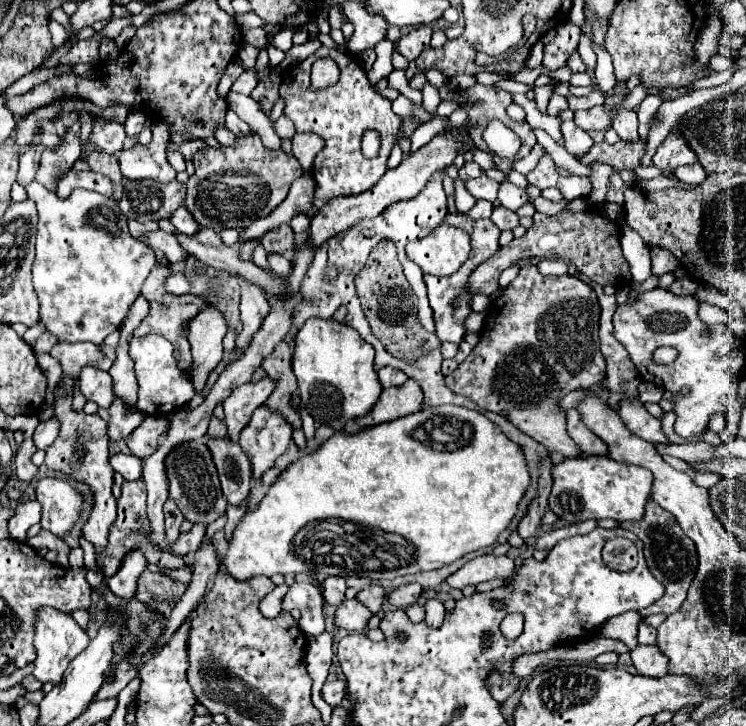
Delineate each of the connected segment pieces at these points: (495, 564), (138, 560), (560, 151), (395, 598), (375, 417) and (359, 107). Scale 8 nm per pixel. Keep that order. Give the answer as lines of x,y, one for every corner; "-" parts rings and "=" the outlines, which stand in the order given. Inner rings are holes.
481,555
467,561
457,573
449,575
447,583
453,589
463,589
467,585
479,585
483,581
493,581
493,579
511,581
513,575
515,575
515,561
511,557
=
133,549
133,553
127,553
123,557
123,563
121,563
119,571
113,577
107,579
107,585
109,585
111,593
121,597
121,599
131,601
135,591
137,591
139,575
143,571
147,571
147,567
149,567
149,561
147,561
147,557
143,557
141,549
=
535,129
535,137
557,166
566,168
575,175
591,175
591,169
588,166
581,164
579,160
572,157
564,145
555,142
544,130
=
411,583
411,585
403,585
399,589
395,589
393,593
387,595
387,601
391,605
395,605
397,609
407,609
411,605
415,605
419,601
419,595
421,595
421,585
419,583
=
407,379
401,387
383,389
381,401
373,407
373,411
361,419
359,425
379,425
387,421
395,421
399,417
407,417
423,409
423,391
419,389
417,381
=
321,47
299,65
283,71
279,97
285,103
283,115
295,123
297,133
317,133
325,141
325,147
317,153
313,163
313,179
315,179
313,211
319,211
333,197
363,193
379,181
379,177
385,173
387,157
393,145
397,143
401,117
393,113
391,101
371,87
371,81
367,79
367,73
357,57
343,55
329,47
-
319,57
335,59
341,77
333,87
311,91
309,73
311,65
-
365,129
377,129
381,133
381,149
375,159
363,159
361,155
361,135

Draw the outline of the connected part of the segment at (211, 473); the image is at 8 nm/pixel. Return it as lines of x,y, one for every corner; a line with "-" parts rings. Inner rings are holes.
203,439
199,441
187,441
183,445
177,445
167,455
167,481
169,481
169,499
177,501
183,517
191,523
203,521
205,525
213,523
221,515
225,515
227,501
221,493
219,475
211,457
211,451
207,451
207,445

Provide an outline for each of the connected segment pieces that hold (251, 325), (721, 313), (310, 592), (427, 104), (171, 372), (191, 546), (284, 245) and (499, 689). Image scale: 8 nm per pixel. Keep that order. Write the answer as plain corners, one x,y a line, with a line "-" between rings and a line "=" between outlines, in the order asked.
239,277
241,283
241,321
243,321
243,331
237,337
237,347
239,349
247,349
251,343
251,337
259,331
259,325
263,323
263,317
267,317
269,313
269,305
265,299
265,293
243,281
=
699,303
699,317
703,321
707,321
709,325
711,323
727,323
729,321
729,313
721,307
715,307
715,305
707,305
707,303
=
310,582
293,584
281,603
281,612
299,609
299,625
307,635
319,635
325,631
325,619
321,611
321,593
=
427,83
421,90
423,96
423,107
429,115
437,115
437,107
441,103
440,95
436,87
432,87
430,83
=
147,335
147,337
133,337
129,343
129,355
135,361
135,375
139,381
139,409
145,415
169,415
179,407
187,405
193,395
195,387
189,377
177,367
177,359
173,355
173,345
165,337
=
193,525
193,529
189,533
181,533
179,541
171,545
171,553
175,553
177,557
185,557
189,553
195,553
201,545
201,539
205,535
205,525
=
281,225
279,229
273,229
273,231
267,231
261,239
261,245
263,249
271,255
271,253
277,253
277,255
283,255
285,251
293,249
295,245
295,235
291,231
289,225
=
493,671
488,679
488,688
493,698
502,703
518,689
520,682
521,678
513,673

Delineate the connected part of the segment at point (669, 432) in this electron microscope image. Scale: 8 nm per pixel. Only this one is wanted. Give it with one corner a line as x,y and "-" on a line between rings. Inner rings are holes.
667,413
667,415
661,419
661,423
663,423
663,433
667,435
667,439
669,439
671,443
681,443
681,439
675,437
675,433
673,433
673,419
675,419
673,413

